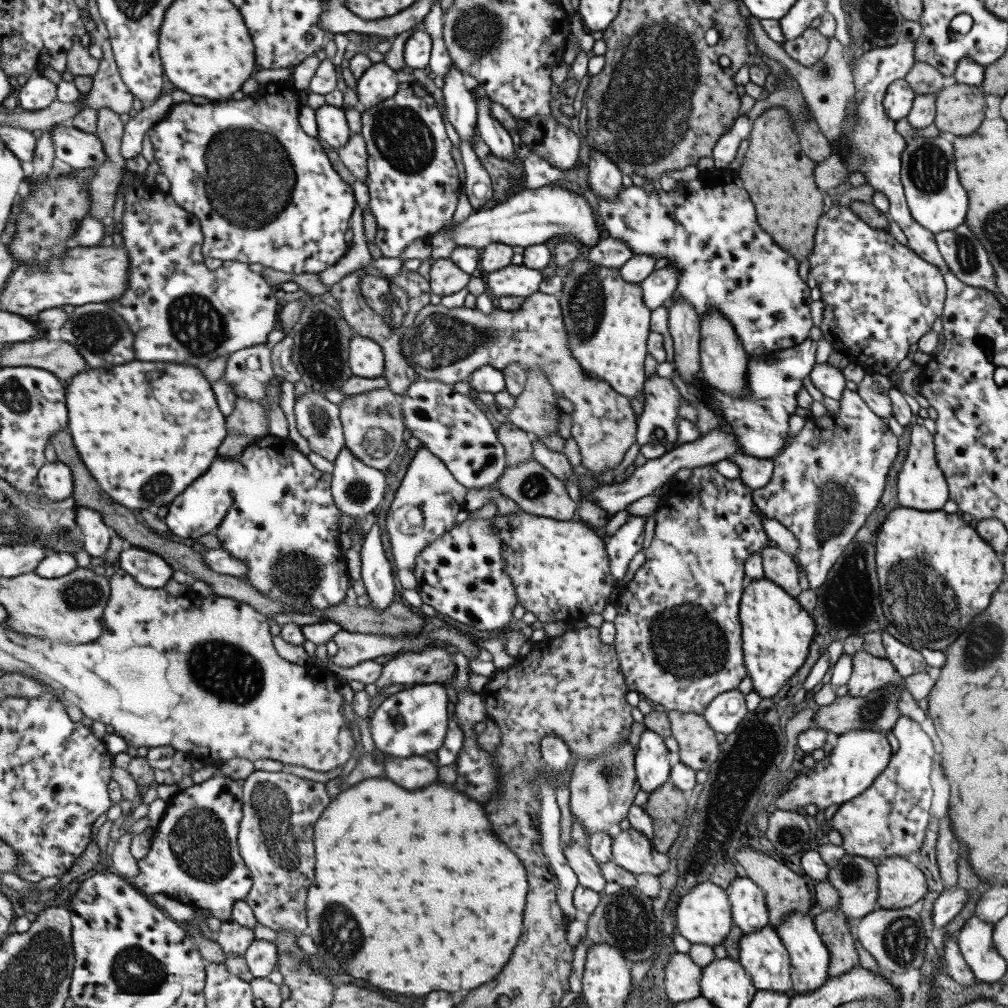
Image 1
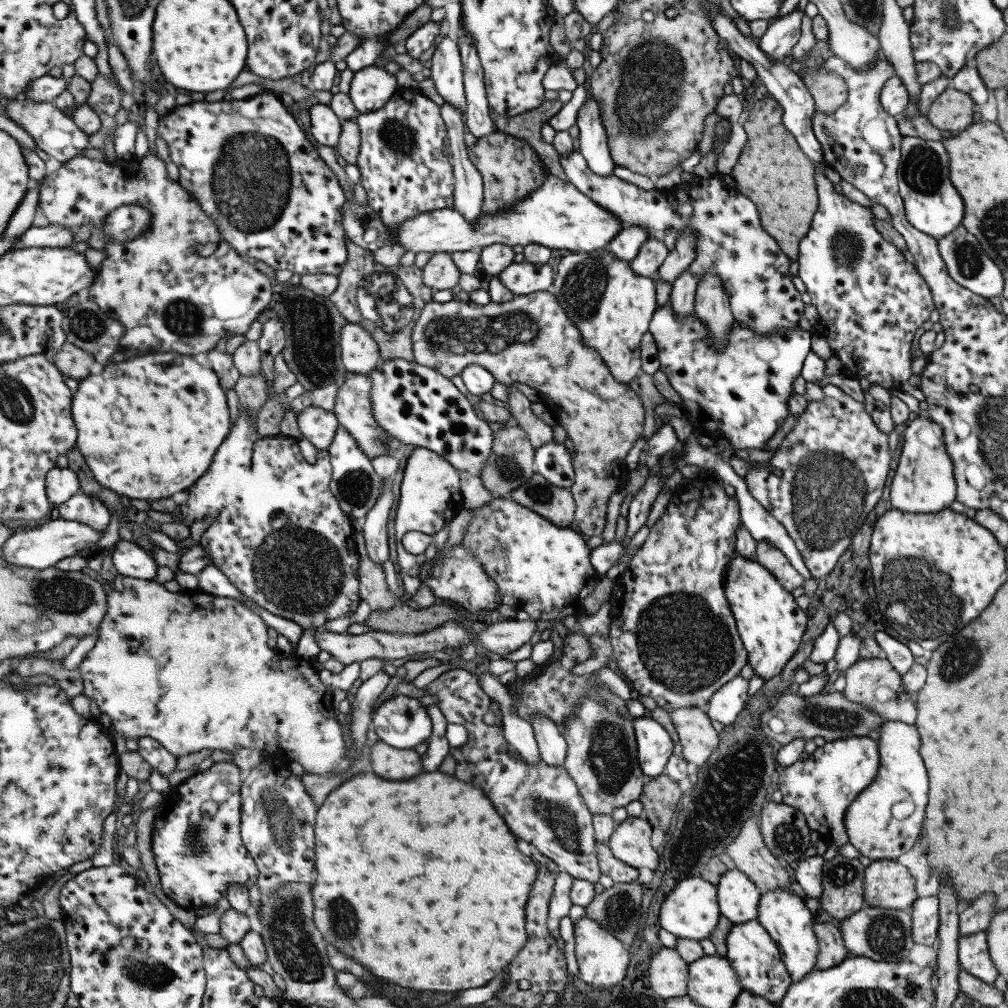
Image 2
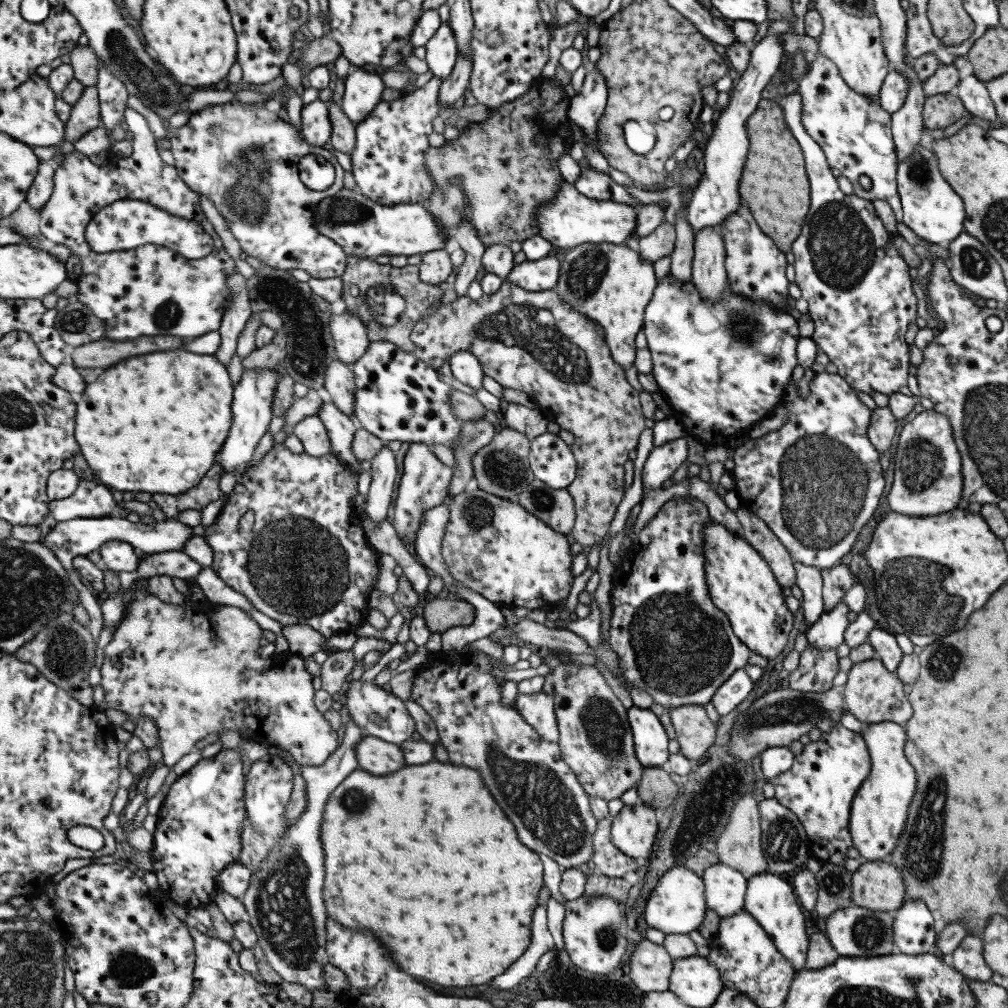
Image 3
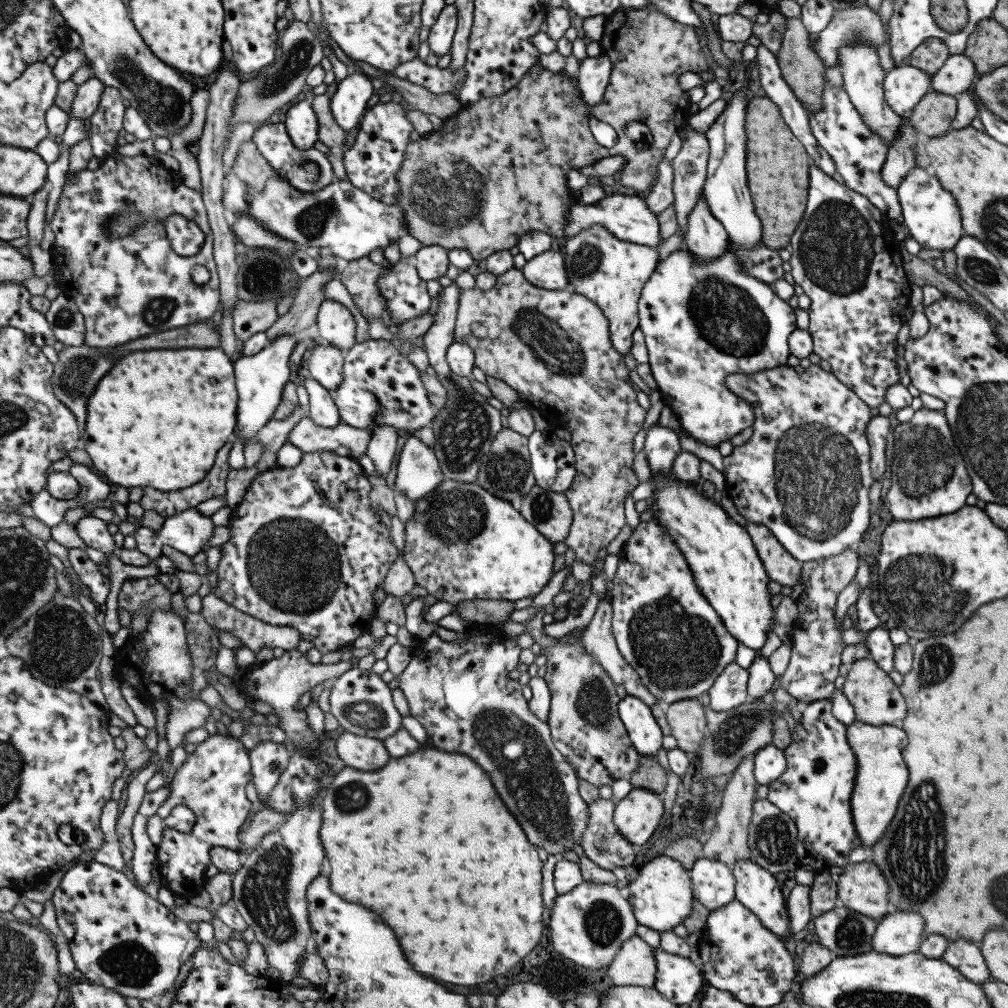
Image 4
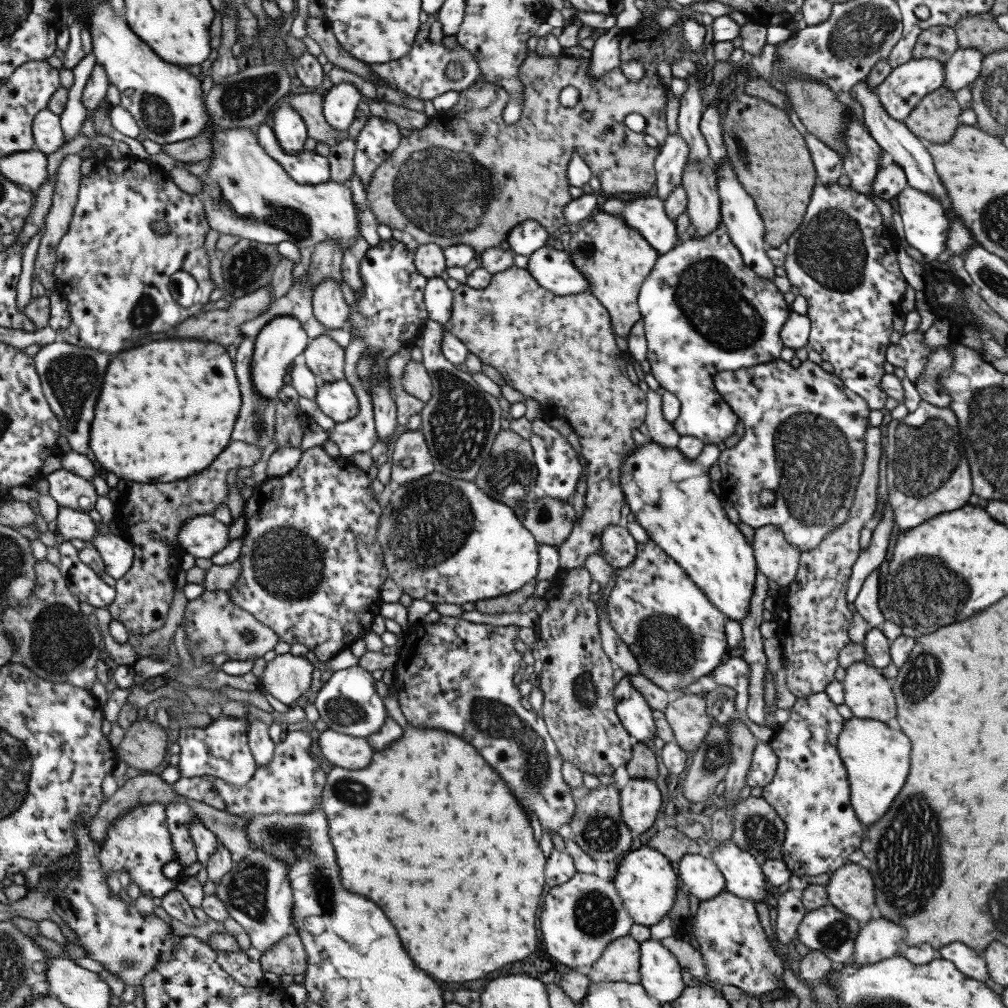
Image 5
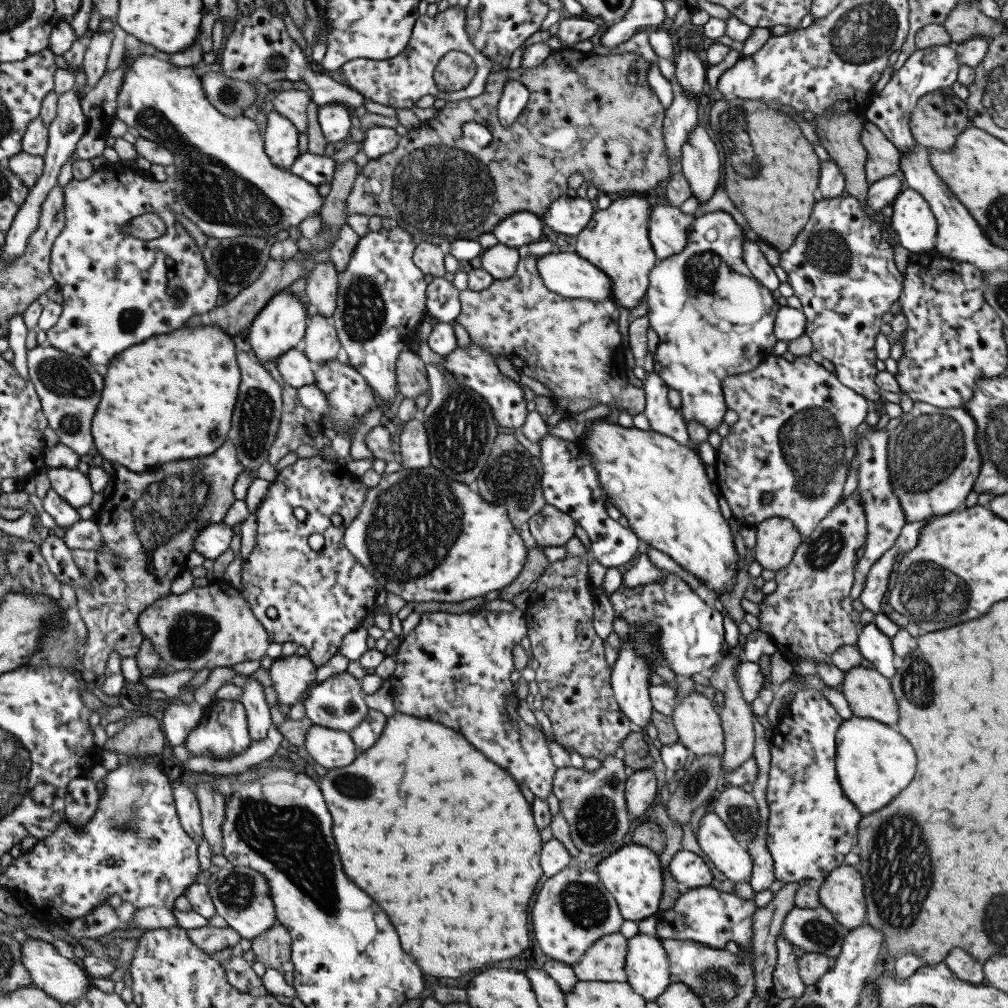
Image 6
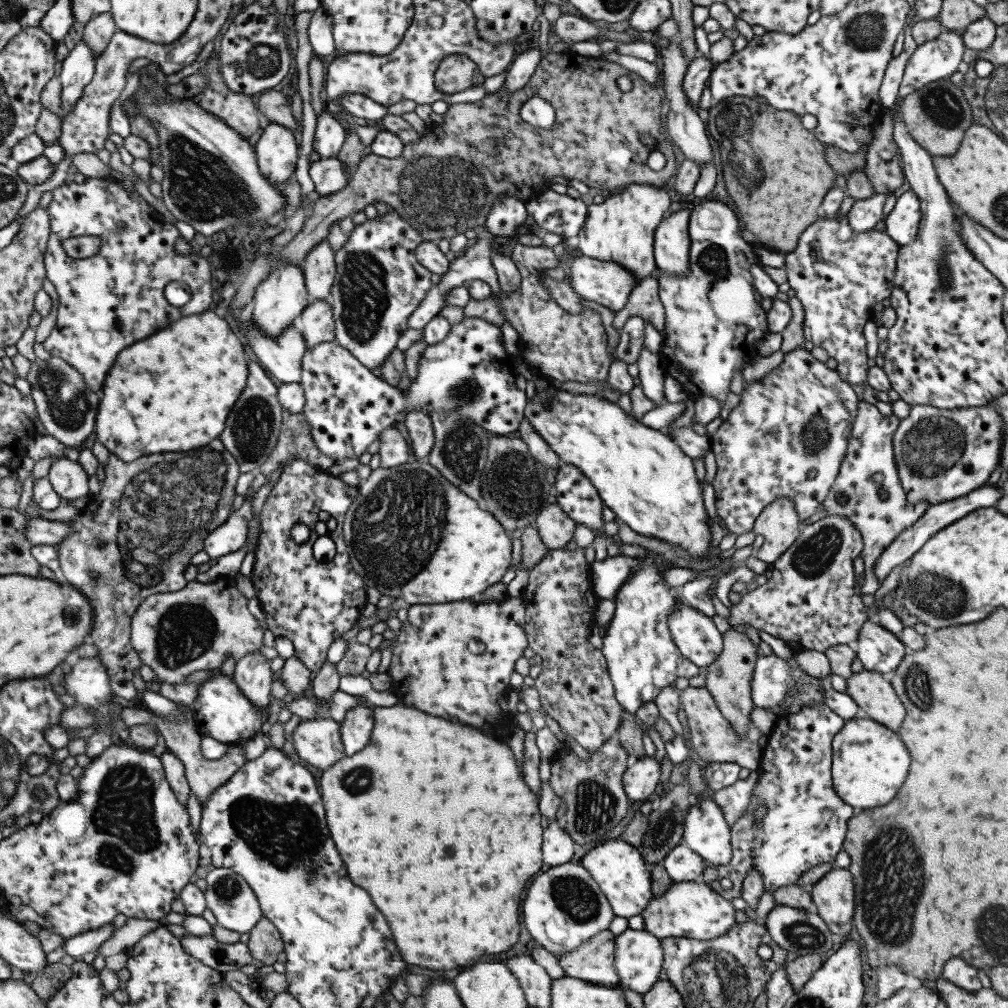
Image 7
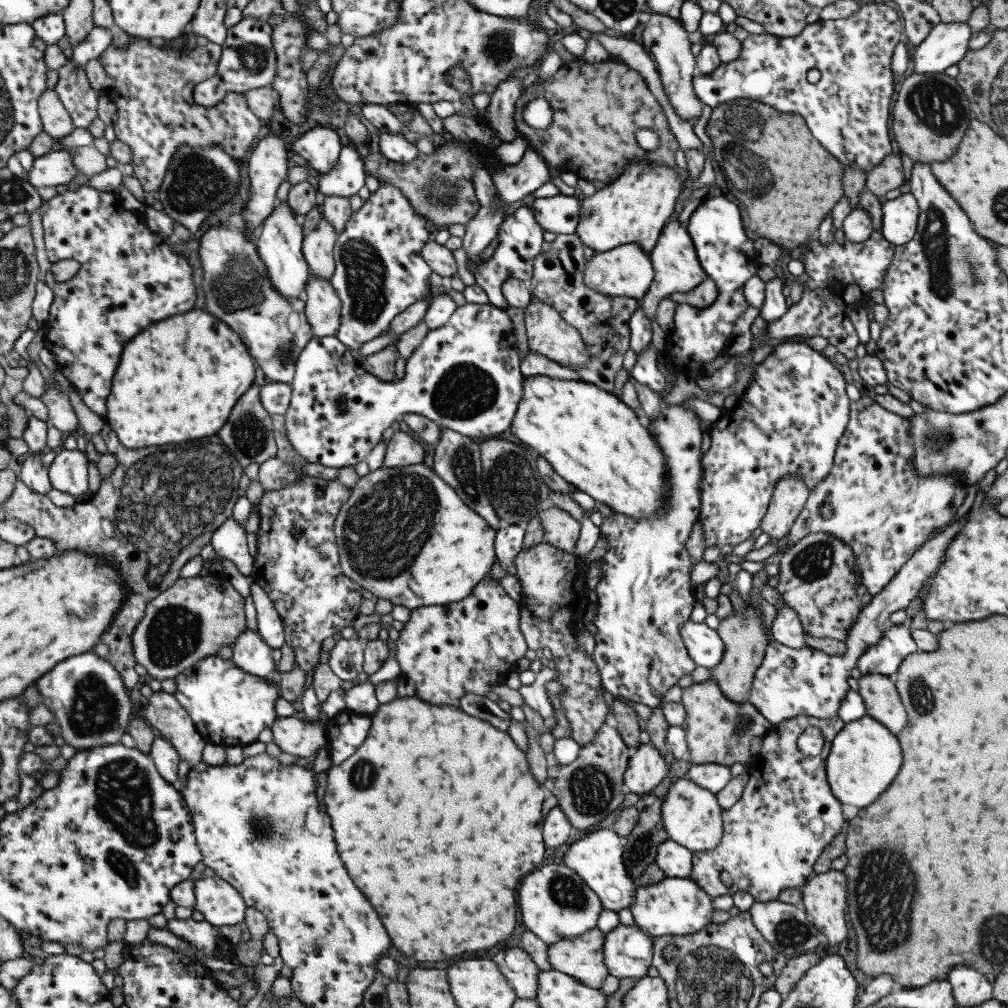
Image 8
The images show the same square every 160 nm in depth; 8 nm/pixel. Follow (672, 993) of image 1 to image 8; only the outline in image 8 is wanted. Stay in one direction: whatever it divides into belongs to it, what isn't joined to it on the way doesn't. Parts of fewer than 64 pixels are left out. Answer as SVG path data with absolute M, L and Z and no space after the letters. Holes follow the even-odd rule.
M592 928L580 935L546 945L550 968L573 977L587 988L599 989L608 972L603 964L604 934Z

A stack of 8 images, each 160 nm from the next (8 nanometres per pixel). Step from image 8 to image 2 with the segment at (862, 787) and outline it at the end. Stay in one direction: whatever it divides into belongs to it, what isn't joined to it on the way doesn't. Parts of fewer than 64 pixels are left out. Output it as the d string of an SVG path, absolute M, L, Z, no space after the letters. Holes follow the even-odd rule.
M893 720L883 721L876 730L879 768L873 780L846 808L843 824L848 843L857 849L859 856L865 856L871 861L894 860L907 852L919 837L923 808L927 804L927 776L917 754L919 735L913 725ZM901 800L911 802L911 808L909 814L899 820L891 815L891 806Z

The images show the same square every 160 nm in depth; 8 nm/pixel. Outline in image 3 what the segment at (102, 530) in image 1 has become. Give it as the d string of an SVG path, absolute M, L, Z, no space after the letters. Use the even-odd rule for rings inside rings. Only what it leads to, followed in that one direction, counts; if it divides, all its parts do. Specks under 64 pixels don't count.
M79 479L68 497L51 502L49 523L72 518L101 518L114 514L115 506L108 487L97 480Z

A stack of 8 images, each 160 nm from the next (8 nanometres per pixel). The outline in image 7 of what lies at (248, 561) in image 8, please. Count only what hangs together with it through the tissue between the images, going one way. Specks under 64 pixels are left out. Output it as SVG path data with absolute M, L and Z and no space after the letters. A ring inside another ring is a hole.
M252 497L249 501L243 502L243 504L236 511L230 513L229 520L223 521L221 524L219 524L217 528L214 528L211 532L209 532L207 536L204 536L204 539L202 540L202 551L205 552L205 554L207 554L208 557L219 558L219 556L224 556L225 554L235 552L239 550L239 548L241 548L243 545L245 545L247 525L248 521L251 518L251 500Z

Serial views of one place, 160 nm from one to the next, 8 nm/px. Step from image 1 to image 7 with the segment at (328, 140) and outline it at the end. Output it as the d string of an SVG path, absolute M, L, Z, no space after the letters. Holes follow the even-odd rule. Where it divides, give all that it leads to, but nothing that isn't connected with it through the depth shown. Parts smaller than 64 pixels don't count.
M274 123L263 129L254 150L257 168L269 184L281 185L293 177L298 152L295 144L297 138L296 133Z

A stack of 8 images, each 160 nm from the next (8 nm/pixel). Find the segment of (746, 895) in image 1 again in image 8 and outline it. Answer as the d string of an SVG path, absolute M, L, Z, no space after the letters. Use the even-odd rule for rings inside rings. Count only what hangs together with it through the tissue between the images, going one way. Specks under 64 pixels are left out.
M672 840L657 845L654 863L665 877L688 878L691 870L692 852Z

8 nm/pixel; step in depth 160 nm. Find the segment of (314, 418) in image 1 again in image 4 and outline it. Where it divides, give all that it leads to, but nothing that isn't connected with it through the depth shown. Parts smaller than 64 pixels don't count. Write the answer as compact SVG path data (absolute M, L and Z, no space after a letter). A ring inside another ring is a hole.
M307 417L300 418L287 433L286 442L291 442L303 453L315 451L332 451L344 446L350 456L356 460L367 448L371 431L354 426L337 423L331 428L317 426Z

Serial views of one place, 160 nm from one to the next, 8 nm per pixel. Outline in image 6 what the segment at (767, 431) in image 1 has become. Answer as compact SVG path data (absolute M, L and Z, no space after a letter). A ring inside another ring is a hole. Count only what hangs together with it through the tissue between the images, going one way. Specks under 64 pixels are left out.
M711 212L707 214L699 214L690 226L690 231L686 235L686 245L683 250L679 251L677 254L670 256L669 258L664 258L661 261L656 260L654 267L651 268L648 274L648 287L645 291L644 297L647 299L647 320L648 325L654 330L655 334L658 336L658 343L655 348L655 353L653 354L653 372L661 378L661 380L668 386L669 389L676 390L680 396L680 409L684 418L684 421L694 420L695 422L700 422L708 432L710 430L717 430L717 426L722 421L723 414L725 414L726 404L722 395L722 380L726 376L738 375L744 372L749 372L752 368L755 368L761 361L767 356L771 355L773 345L775 344L776 338L773 332L774 318L777 309L780 307L776 301L771 297L769 290L763 287L763 292L755 292L755 304L739 304L739 322L735 322L735 310L737 306L725 306L725 302L729 302L729 294L735 296L735 292L741 294L739 288L725 288L721 284L721 274L723 270L727 268L727 274L729 276L747 276L747 278L752 278L752 274L749 274L749 269L745 266L742 257L742 234L740 233L740 227L733 221L733 218L727 212Z

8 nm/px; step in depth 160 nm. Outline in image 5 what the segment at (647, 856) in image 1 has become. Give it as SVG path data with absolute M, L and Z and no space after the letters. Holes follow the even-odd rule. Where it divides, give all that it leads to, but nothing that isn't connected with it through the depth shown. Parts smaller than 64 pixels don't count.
M629 778L619 790L621 818L630 832L642 834L659 815L661 792L648 778Z

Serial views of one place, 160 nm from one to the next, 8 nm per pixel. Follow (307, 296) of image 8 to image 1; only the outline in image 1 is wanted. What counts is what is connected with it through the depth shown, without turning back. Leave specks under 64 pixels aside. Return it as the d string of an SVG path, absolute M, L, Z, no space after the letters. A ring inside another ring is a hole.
M376 388L356 395L347 395L338 404L344 446L355 458L378 471L385 470L396 454L404 450L404 424L400 407L401 397L386 388Z

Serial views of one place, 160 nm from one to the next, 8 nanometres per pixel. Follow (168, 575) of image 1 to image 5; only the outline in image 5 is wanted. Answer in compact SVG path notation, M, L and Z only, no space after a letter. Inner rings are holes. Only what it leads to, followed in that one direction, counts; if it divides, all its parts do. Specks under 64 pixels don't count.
M58 506L57 516L51 528L55 528L62 538L69 540L78 538L89 542L94 538L97 525L91 521L87 513L82 513L64 506Z

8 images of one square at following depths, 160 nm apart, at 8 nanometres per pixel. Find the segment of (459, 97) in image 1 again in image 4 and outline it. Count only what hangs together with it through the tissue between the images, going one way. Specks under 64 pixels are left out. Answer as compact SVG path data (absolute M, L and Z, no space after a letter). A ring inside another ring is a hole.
M452 4L444 5L430 26L426 41L430 52L439 59L451 46L452 36L456 29L456 8Z

